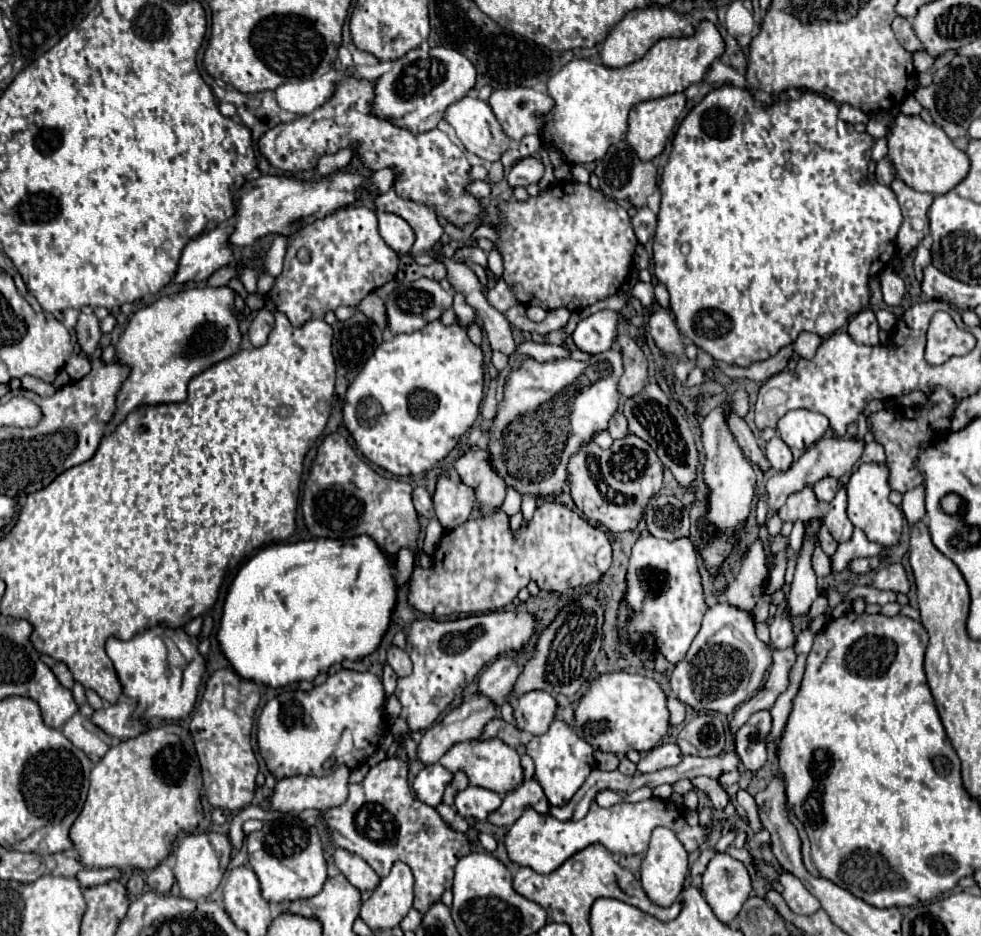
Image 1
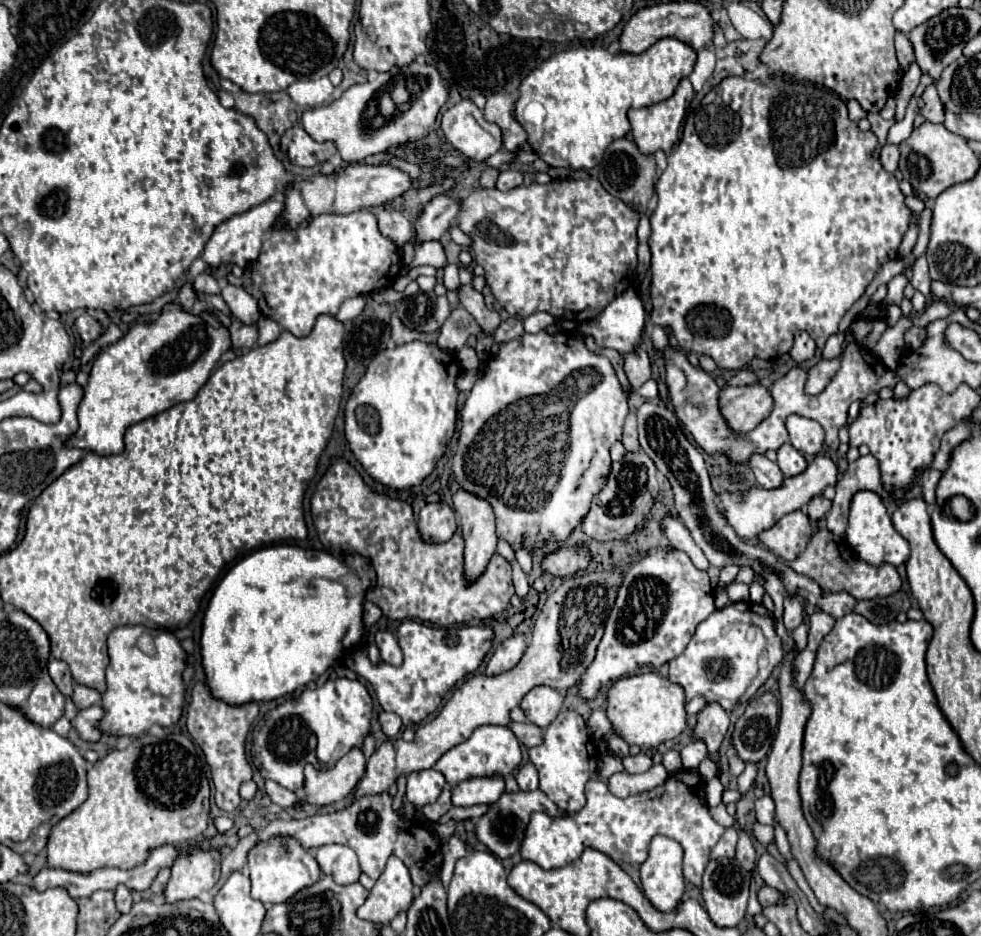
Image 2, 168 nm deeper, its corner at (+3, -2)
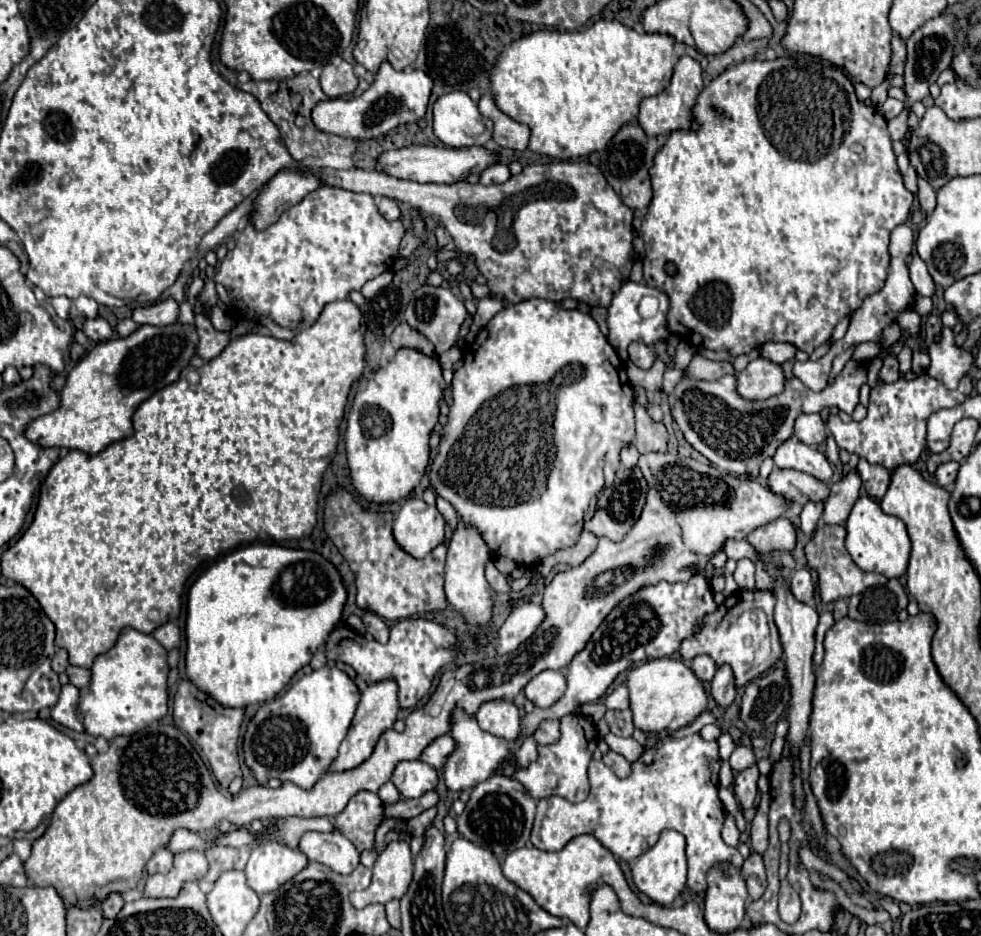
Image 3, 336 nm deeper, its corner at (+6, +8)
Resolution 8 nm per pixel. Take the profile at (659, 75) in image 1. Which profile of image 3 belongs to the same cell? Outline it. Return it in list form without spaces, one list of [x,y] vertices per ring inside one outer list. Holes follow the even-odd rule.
[[[598,20],[584,30],[538,30],[506,44],[492,66],[490,88],[504,114],[530,126],[532,136],[528,148],[532,152],[570,160],[604,150],[612,136],[638,116],[640,100],[644,96],[656,96],[668,86],[676,60],[678,56],[670,36],[638,34],[618,20]]]

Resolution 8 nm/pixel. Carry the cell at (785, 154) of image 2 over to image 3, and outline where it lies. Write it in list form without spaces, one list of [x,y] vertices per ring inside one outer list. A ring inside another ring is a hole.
[[[784,56],[770,62],[744,60],[736,68],[716,76],[698,96],[694,106],[694,124],[688,130],[674,130],[656,154],[650,178],[654,196],[640,226],[640,236],[646,244],[644,280],[648,286],[654,286],[670,296],[668,324],[672,334],[694,346],[704,346],[716,352],[728,350],[732,356],[748,354],[766,342],[788,342],[812,354],[814,348],[828,342],[836,324],[844,316],[852,316],[866,296],[884,286],[890,264],[890,232],[910,218],[914,198],[914,194],[904,188],[902,174],[898,172],[892,138],[886,130],[886,118],[876,108],[866,106],[856,98],[854,84],[842,68],[812,56]],[[668,260],[678,266],[676,276],[666,274],[664,264]]]

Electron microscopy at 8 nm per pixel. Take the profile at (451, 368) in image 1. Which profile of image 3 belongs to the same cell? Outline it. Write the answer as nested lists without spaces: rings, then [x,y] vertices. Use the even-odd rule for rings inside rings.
[[[402,348],[386,368],[380,368],[366,390],[354,396],[348,412],[346,456],[356,492],[372,504],[392,504],[406,498],[428,466],[428,440],[438,422],[438,402],[444,378],[436,358]]]

